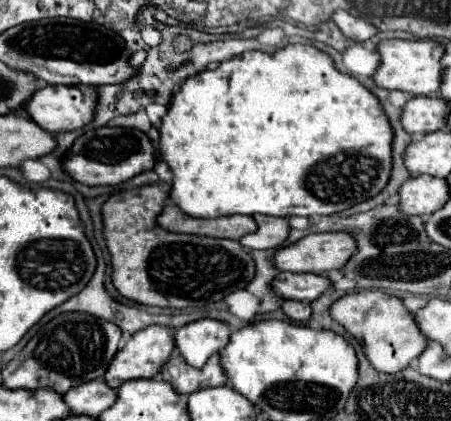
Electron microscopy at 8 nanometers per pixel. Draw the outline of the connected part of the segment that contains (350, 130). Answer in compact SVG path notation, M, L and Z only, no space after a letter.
M287 44L285 48L277 52L245 52L243 56L231 58L227 62L221 62L217 70L205 70L185 80L179 92L173 94L171 106L161 122L161 142L159 142L159 162L167 162L173 170L175 178L171 182L171 198L177 202L177 206L193 216L193 218L219 218L229 214L265 214L270 216L290 217L305 216L309 218L313 214L327 216L343 212L359 202L365 202L373 196L377 196L389 182L391 168L393 168L393 128L387 120L387 114L379 102L379 98L367 90L359 80L355 80L349 74L341 74L335 68L335 62L329 54L321 52L315 46L307 44Z

